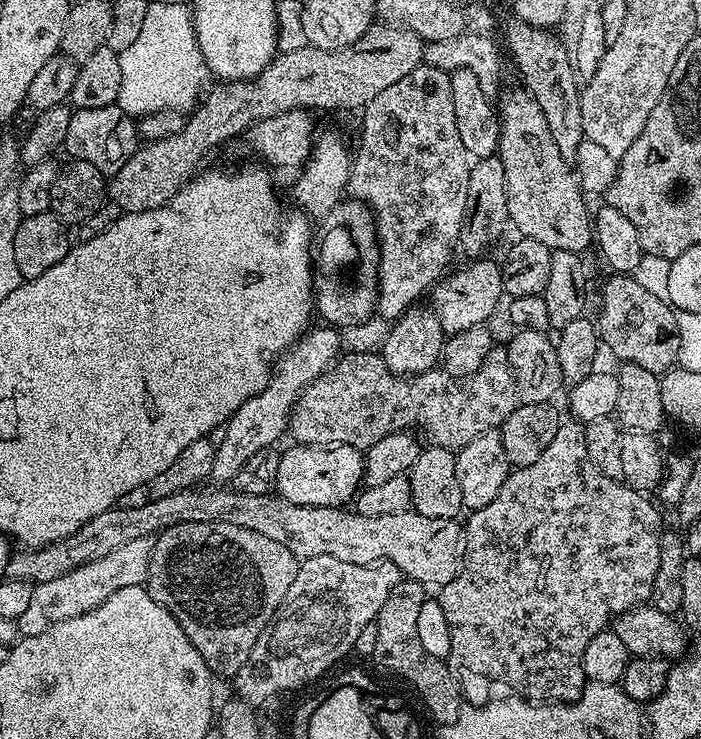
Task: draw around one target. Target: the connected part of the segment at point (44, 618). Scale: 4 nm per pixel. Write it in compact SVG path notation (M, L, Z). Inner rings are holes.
M153 537L134 538L134 542L126 542L126 546L118 546L118 550L102 558L70 570L70 574L54 578L54 582L35 585L30 606L26 606L26 614L22 614L18 621L21 637L37 636L50 631L55 624L66 622L70 618L78 618L102 606L112 594L123 592L126 586L147 585L153 545Z

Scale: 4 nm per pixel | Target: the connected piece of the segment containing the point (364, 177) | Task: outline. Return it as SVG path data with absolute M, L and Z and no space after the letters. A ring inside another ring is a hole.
M419 64L410 70L410 74L406 74L406 78L382 90L382 94L378 94L378 98L374 98L374 102L363 109L362 116L364 148L368 153L353 159L347 191L355 199L367 204L374 213L376 238L380 245L378 312L388 322L395 322L419 301L416 299L424 291L427 293L435 289L441 277L449 271L452 247L461 243L464 221L470 211L468 191L474 158L466 146L462 146L462 138L458 138L458 122L454 122L454 101L450 94L450 75L443 68Z

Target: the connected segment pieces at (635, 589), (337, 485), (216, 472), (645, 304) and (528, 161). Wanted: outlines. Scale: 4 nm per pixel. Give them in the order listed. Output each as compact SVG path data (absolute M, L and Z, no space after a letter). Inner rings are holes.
M580 422L561 423L558 434L554 434L550 446L534 466L516 468L509 471L506 482L502 482L502 490L498 490L498 498L487 506L475 509L472 516L463 525L464 558L460 572L449 584L439 589L438 599L442 606L442 614L446 614L446 622L450 625L450 654L448 660L457 669L465 668L476 676L485 676L488 680L497 680L505 684L508 690L521 698L533 702L559 702L571 704L584 693L586 677L584 674L584 655L590 646L590 640L599 632L605 631L622 613L647 605L652 599L655 579L658 578L658 564L662 558L660 537L664 535L665 525L660 525L660 512L651 504L645 493L637 492L635 488L614 486L607 480L588 457L584 424Z
M296 444L291 447L280 452L278 462L276 492L283 500L294 502L298 506L326 506L327 508L343 508L355 501L364 484L364 457L361 449L341 444L335 446Z
M331 326L319 327L313 327L307 334L301 335L295 347L273 367L267 386L246 402L242 402L242 406L238 406L238 410L228 421L223 433L225 436L216 444L216 461L211 479L217 485L227 485L236 477L238 470L242 470L243 464L254 454L258 454L258 450L273 447L277 443L275 440L288 432L292 408L297 398L304 393L304 387L317 380L327 368L336 363L342 352L341 333Z
M612 274L609 275L609 280L604 284L604 293L601 294L600 300L600 320L598 319L598 335L602 341L603 347L605 349L609 348L614 355L617 356L617 361L626 364L637 364L642 366L642 370L650 370L657 374L665 374L672 367L677 367L678 361L680 359L680 331L676 325L676 312L674 311L671 303L664 296L659 296L658 294L650 294L650 290L646 290L646 286L642 286L642 282L632 274Z
M520 86L513 92L506 92L498 100L500 114L498 155L502 162L502 170L506 170L508 219L511 227L517 228L521 237L534 238L534 242L542 242L542 246L552 249L553 252L570 250L581 254L587 253L587 248L592 248L594 244L594 216L591 211L588 213L588 204L584 201L586 193L580 186L573 165L572 168L568 165L571 164L569 157L563 156L558 150L553 136L550 135L546 114L542 114L542 106L538 106L531 93Z

